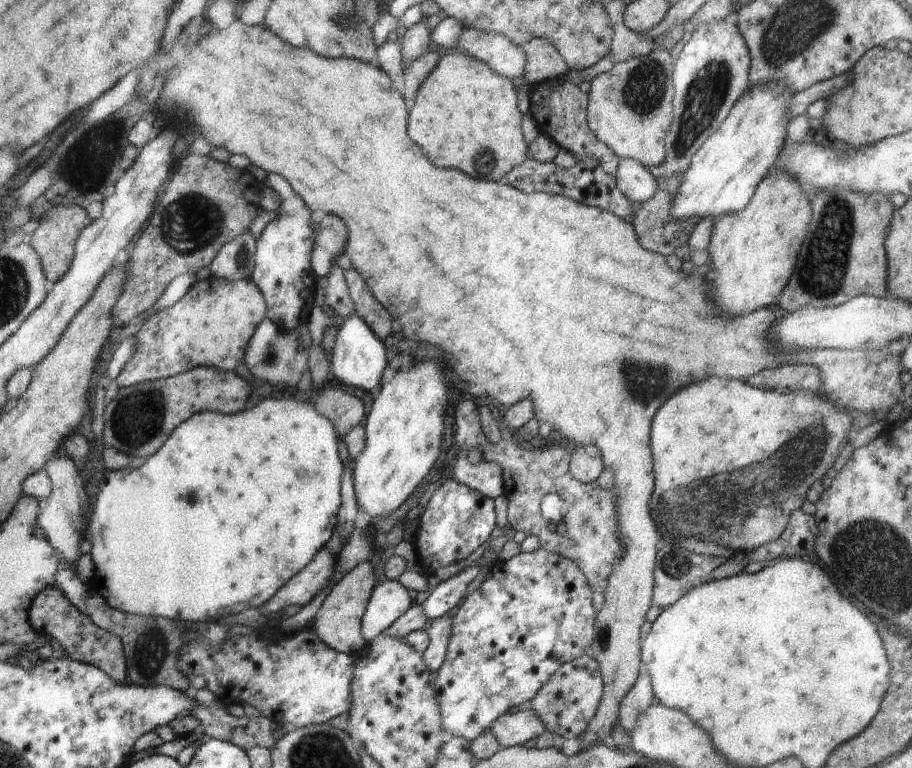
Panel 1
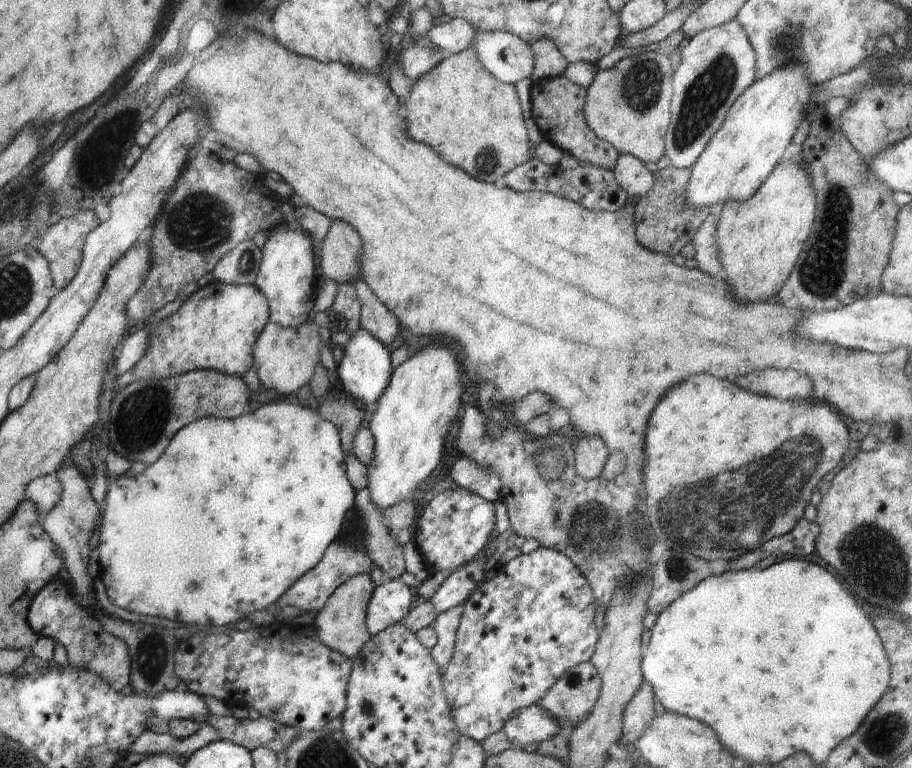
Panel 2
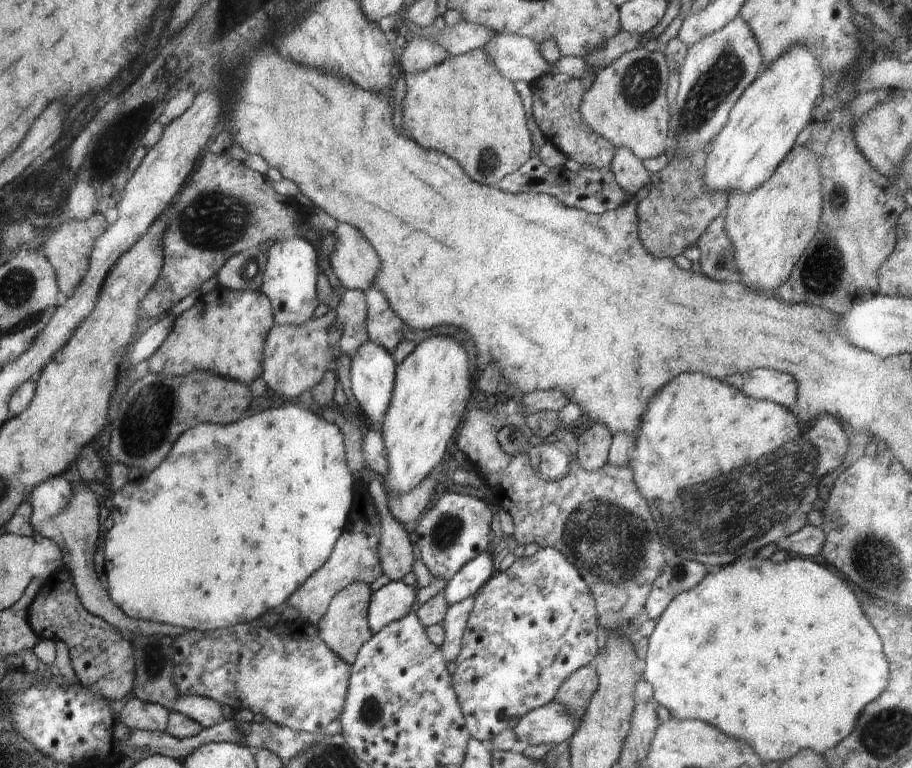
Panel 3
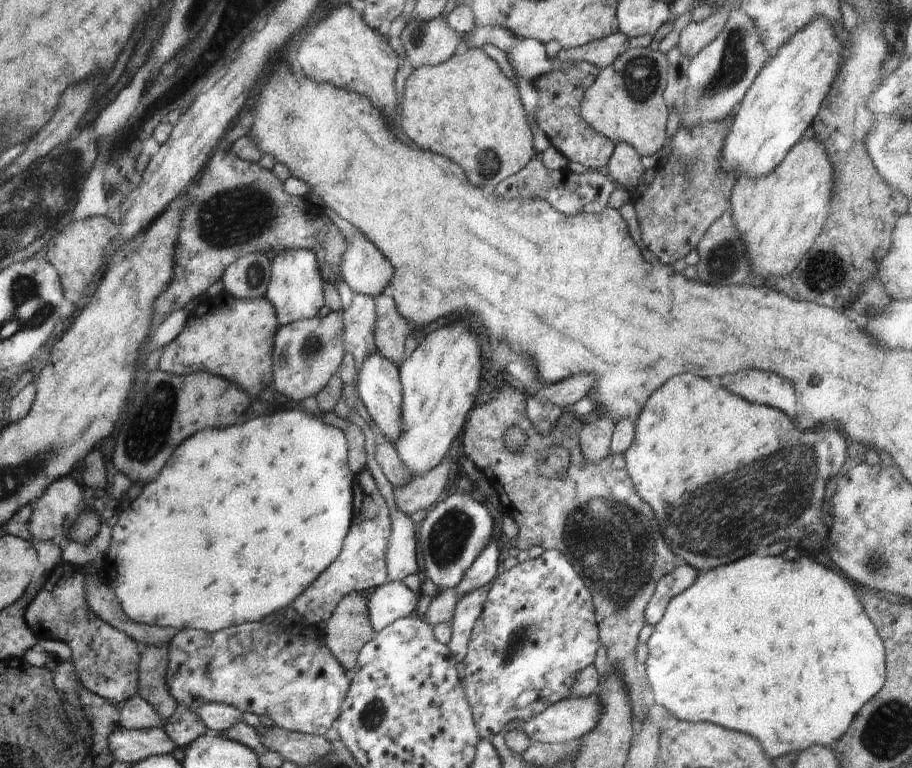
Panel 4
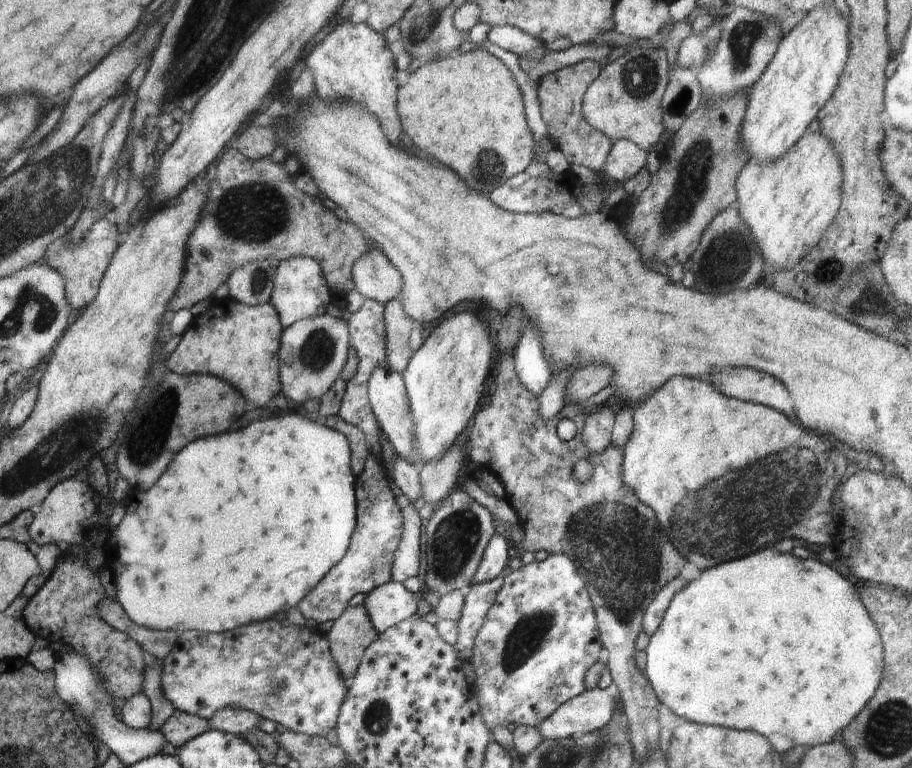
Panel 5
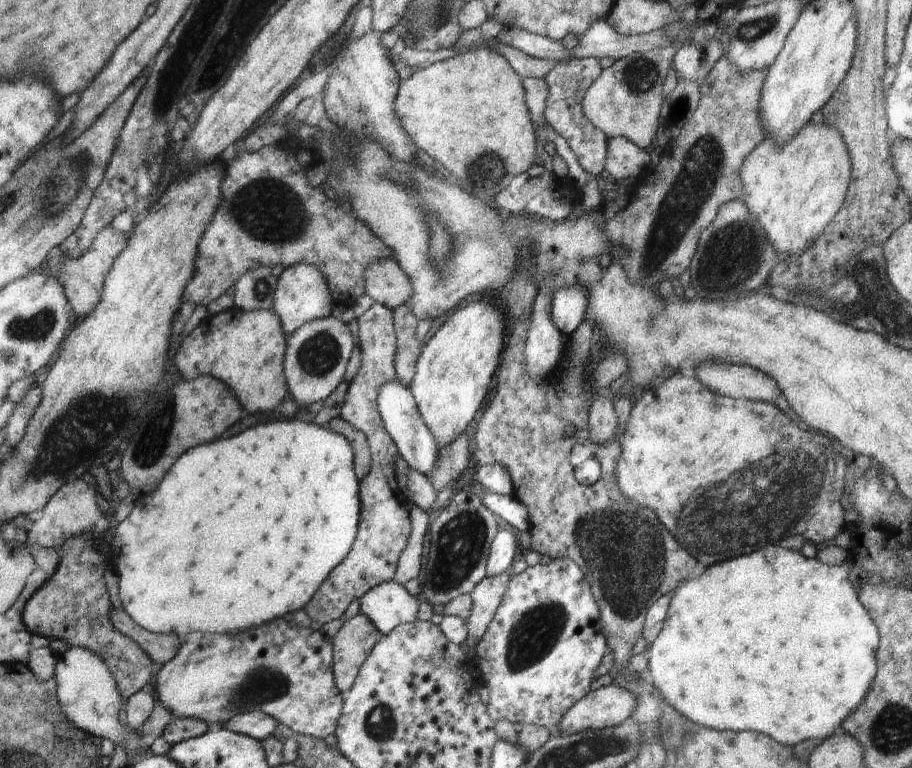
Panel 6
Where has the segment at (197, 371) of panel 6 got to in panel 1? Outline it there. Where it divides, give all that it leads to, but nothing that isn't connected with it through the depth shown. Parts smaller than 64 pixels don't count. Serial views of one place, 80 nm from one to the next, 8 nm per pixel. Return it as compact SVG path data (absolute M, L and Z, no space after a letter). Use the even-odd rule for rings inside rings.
M210 276L196 281L180 301L147 318L136 332L136 352L116 378L119 387L165 379L199 366L236 372L236 366L245 362L252 335L266 316L266 299L252 280L234 282Z

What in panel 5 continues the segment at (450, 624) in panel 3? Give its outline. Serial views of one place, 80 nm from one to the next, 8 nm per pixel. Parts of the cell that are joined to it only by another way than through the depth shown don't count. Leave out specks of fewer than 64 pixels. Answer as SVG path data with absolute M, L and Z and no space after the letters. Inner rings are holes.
M502 574L488 582L474 583L465 592L464 608L457 621L459 637L453 644L465 663L471 660L476 635L485 621L487 610L494 604L504 577L505 574Z

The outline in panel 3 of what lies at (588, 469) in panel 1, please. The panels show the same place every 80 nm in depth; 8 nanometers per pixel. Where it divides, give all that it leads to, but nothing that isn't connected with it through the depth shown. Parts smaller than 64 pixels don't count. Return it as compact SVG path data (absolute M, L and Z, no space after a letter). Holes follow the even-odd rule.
M596 421L577 436L577 457L587 471L598 470L607 463L612 437L611 430Z

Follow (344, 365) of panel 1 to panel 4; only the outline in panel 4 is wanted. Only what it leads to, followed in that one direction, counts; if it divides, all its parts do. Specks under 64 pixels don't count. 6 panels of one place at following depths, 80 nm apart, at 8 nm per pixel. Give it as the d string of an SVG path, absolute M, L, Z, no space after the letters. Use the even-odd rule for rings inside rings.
M374 353L366 359L358 376L357 387L364 406L382 434L394 444L401 435L401 402L403 401L398 366L379 353Z

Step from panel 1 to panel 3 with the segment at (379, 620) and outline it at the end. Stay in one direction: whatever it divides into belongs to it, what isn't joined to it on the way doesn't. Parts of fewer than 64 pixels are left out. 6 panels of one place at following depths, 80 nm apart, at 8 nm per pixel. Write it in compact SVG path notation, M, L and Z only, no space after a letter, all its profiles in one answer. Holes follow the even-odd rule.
M390 581L386 586L372 592L367 619L373 634L415 610L416 591L417 589L403 581Z

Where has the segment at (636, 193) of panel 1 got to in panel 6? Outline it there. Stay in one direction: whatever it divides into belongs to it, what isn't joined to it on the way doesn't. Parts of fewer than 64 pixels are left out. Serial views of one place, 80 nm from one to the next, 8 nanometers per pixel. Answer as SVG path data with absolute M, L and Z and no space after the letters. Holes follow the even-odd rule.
M626 137L608 140L605 169L616 180L637 177L650 166L649 150L641 149Z

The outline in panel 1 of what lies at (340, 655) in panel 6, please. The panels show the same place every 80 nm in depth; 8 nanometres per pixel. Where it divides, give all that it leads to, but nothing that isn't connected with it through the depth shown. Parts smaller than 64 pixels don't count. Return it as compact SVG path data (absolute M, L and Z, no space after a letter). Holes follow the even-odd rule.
M365 562L358 563L339 582L333 585L313 618L318 638L341 653L359 653L368 641L364 638L361 620L376 584L371 563Z

